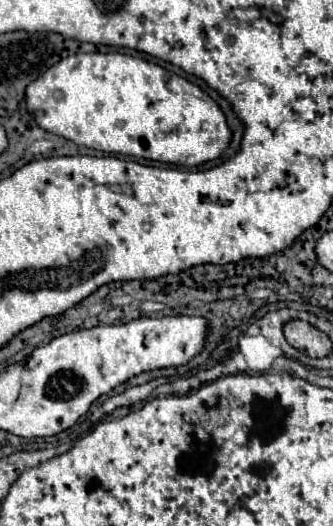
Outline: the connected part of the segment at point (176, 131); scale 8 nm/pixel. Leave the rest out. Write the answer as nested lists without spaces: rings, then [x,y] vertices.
[[[118,51],[61,59],[27,85],[25,103],[41,129],[105,153],[195,167],[217,159],[231,141],[223,111],[205,91],[151,61]]]

